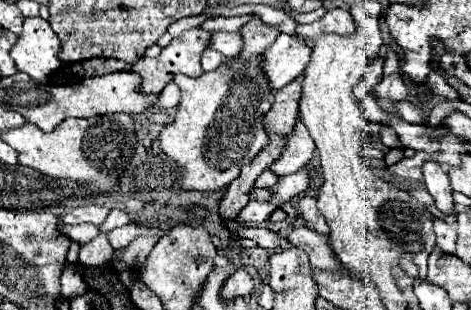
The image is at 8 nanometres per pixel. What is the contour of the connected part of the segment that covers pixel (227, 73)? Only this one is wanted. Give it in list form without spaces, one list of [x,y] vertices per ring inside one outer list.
[[[256,18],[242,28],[244,50],[240,58],[230,60],[230,64],[220,66],[216,72],[202,74],[200,78],[174,78],[182,98],[174,120],[160,130],[158,140],[162,152],[184,168],[184,176],[180,180],[182,190],[216,192],[226,188],[240,176],[240,168],[254,160],[254,156],[268,144],[262,118],[274,96],[264,72],[260,70],[260,56],[278,34],[278,30],[270,30]]]

